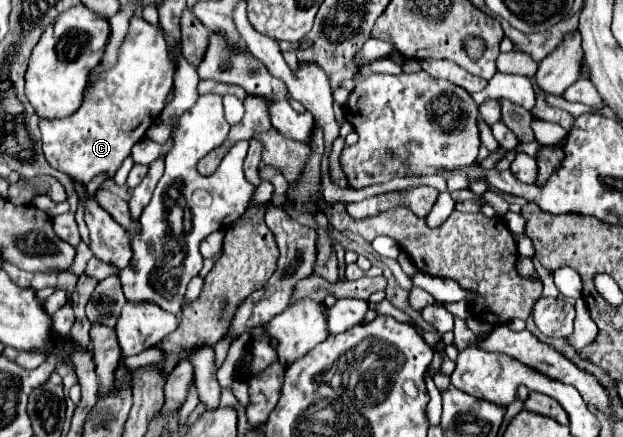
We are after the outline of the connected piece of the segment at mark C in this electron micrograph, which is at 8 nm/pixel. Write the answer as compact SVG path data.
M133 17L129 35L119 49L117 65L97 77L77 113L57 121L39 121L49 165L81 183L89 183L103 171L115 175L123 159L131 153L131 147L145 137L163 111L165 99L173 89L173 75L175 65L171 63L161 29L141 17Z

